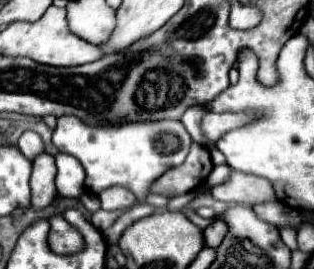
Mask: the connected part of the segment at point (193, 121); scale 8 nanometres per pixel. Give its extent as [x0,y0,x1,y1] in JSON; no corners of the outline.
[182,105,214,149]

